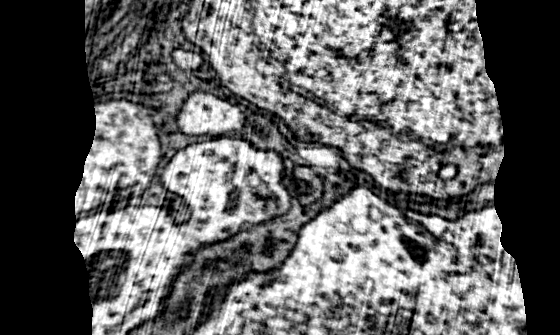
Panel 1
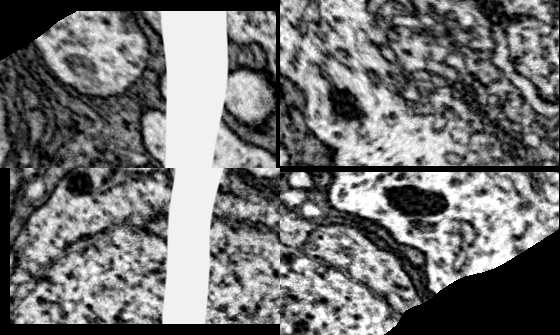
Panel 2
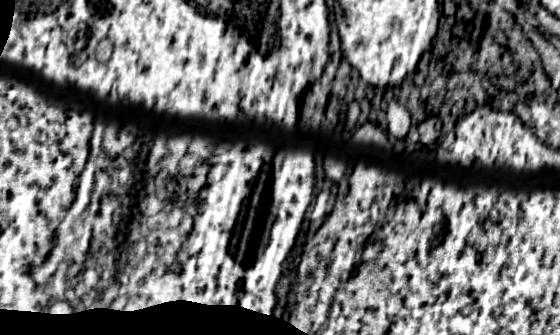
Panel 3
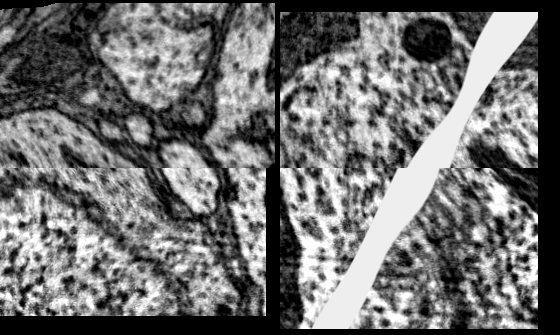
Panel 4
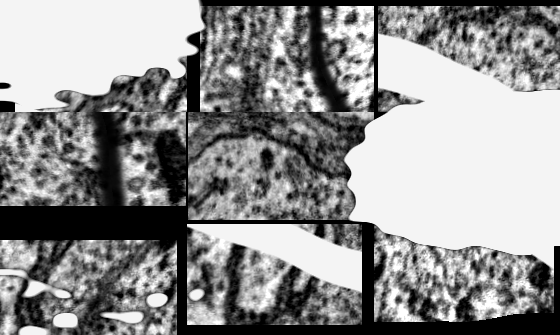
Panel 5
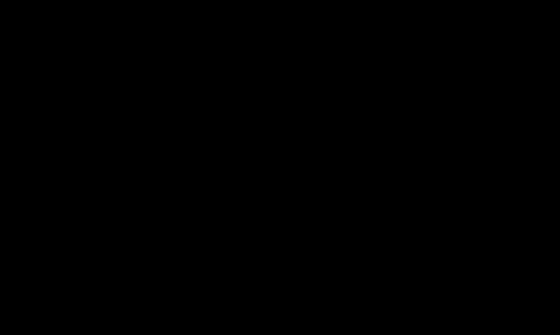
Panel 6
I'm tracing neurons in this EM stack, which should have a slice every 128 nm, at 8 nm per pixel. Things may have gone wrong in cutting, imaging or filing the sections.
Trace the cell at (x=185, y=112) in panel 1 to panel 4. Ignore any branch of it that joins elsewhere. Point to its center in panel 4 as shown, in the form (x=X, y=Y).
(x=189, y=172)

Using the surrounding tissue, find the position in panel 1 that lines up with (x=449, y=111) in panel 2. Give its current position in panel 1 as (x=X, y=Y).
(x=361, y=311)

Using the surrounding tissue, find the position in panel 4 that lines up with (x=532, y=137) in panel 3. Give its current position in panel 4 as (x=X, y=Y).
(x=0, y=125)

